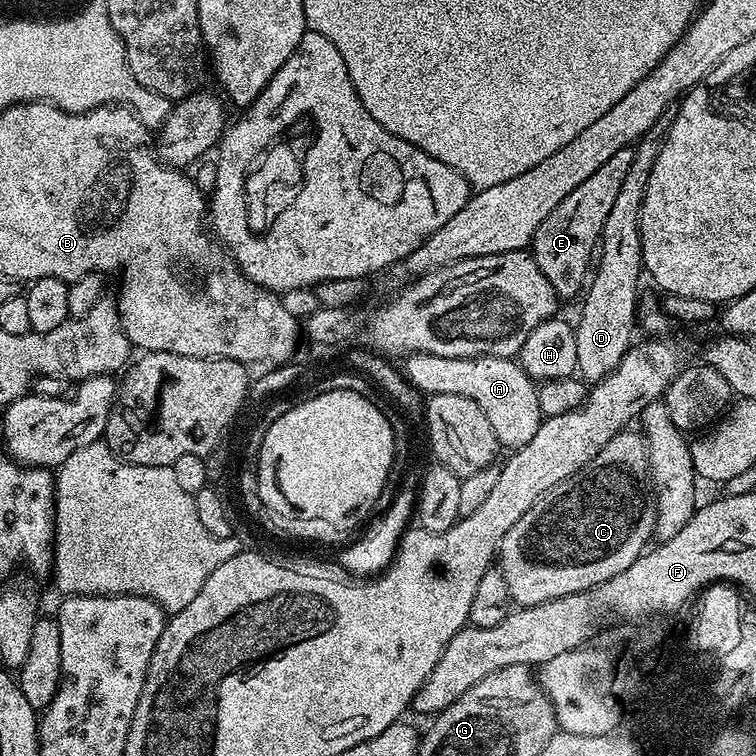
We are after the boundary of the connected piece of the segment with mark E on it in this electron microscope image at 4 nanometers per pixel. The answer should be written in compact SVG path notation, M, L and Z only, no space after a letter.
M634 147L623 148L614 154L614 158L602 162L602 166L598 166L582 186L574 186L574 190L570 190L570 194L566 194L550 214L546 214L542 226L538 226L532 235L530 255L534 262L538 262L538 270L546 274L546 282L554 286L557 297L581 295L594 264L594 253L601 242L607 215L613 209L622 182L629 173L634 154Z

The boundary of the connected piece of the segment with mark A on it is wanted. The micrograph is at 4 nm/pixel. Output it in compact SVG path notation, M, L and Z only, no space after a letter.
M416 354L407 357L408 381L421 394L462 394L470 402L478 402L501 445L508 450L526 446L538 434L541 422L537 385L522 370L522 366L506 356L479 356L478 358L438 358L438 354Z

